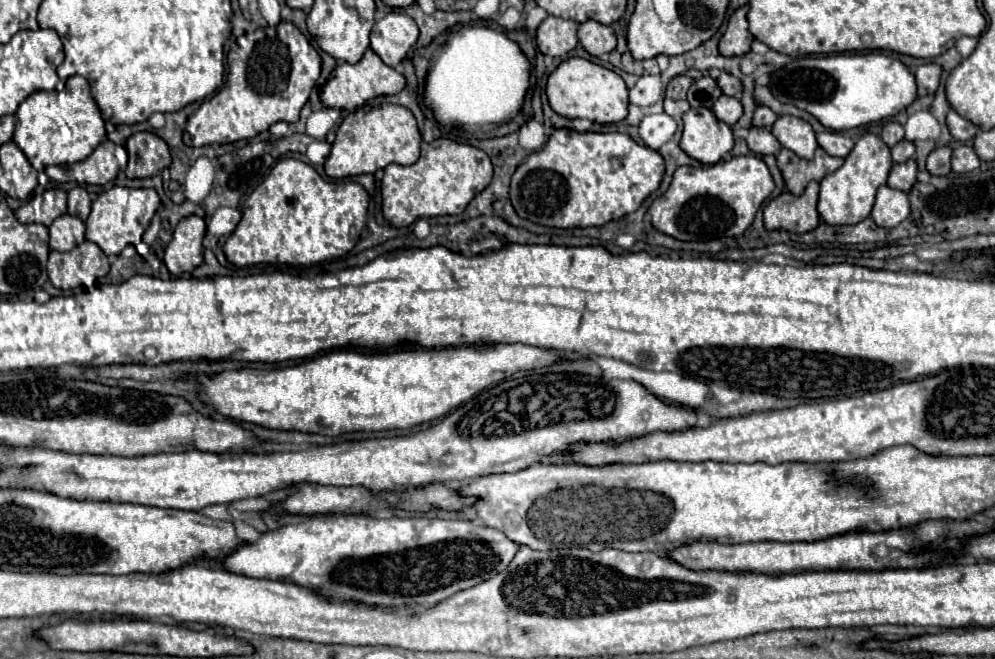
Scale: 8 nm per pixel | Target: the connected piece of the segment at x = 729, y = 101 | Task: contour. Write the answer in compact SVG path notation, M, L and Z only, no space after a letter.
M722 94L722 96L714 102L712 112L714 112L714 116L716 116L718 120L726 122L728 126L732 126L732 124L736 124L738 118L742 116L742 104L740 104L738 98L732 98L732 96L724 96L724 94Z

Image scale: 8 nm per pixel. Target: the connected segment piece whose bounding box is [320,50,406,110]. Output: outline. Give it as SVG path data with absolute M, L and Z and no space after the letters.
M366 50L362 60L358 64L338 64L332 74L330 80L326 82L326 86L320 92L320 100L324 106L328 108L336 108L336 110L356 110L360 108L366 100L376 98L376 96L384 96L384 94L398 94L402 88L406 86L404 76L398 74L394 68L386 66L378 54L374 54L372 50Z

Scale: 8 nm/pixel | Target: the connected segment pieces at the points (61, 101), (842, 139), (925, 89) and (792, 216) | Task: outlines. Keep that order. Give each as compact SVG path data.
M70 76L62 91L38 90L30 94L16 112L16 132L14 142L26 154L36 170L44 170L54 164L80 162L94 152L94 148L104 140L104 120L100 108L96 106L90 84L82 76Z
M832 130L818 134L816 140L830 156L846 156L854 146L854 142L848 136L840 134L840 132L832 132Z
M924 64L914 70L916 86L918 86L918 96L934 94L938 84L940 84L940 66L938 64Z
M810 182L802 196L782 192L778 198L770 200L764 208L766 230L786 230L786 232L812 232L820 224L820 214L816 210L818 202L818 182Z

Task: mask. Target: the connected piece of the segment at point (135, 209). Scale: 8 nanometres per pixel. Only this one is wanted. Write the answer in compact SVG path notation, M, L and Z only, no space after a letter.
M112 186L106 192L102 192L92 204L92 212L86 220L86 240L98 244L106 256L120 254L122 248L126 248L128 244L136 246L142 240L142 234L148 228L158 206L160 198L154 188Z

